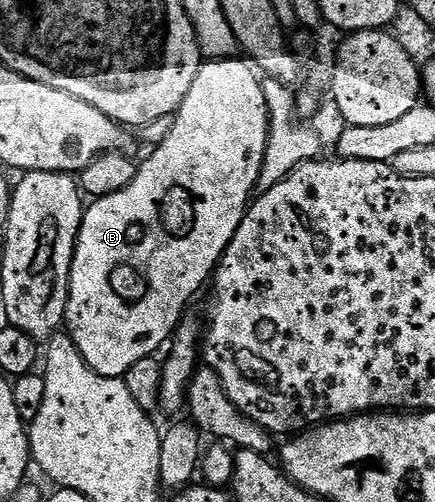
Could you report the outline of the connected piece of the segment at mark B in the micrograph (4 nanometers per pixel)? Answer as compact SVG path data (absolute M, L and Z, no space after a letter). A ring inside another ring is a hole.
M239 57L208 60L203 63L194 76L194 84L190 84L190 92L186 92L186 100L182 100L178 117L170 134L157 145L152 155L143 163L139 163L136 178L126 188L114 192L105 198L95 199L84 211L84 222L80 226L80 234L76 238L76 251L72 257L72 271L68 281L68 307L64 313L66 333L72 337L82 360L94 372L107 378L123 378L124 373L138 360L153 357L160 345L167 343L175 334L185 313L184 305L200 290L204 281L213 277L220 264L224 249L238 232L244 219L244 212L250 205L250 199L257 189L259 170L262 168L263 154L266 152L268 140L269 118L266 99L263 96L261 79L251 70L253 67L247 61L239 62Z

